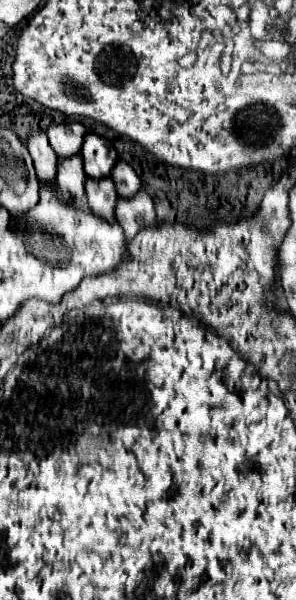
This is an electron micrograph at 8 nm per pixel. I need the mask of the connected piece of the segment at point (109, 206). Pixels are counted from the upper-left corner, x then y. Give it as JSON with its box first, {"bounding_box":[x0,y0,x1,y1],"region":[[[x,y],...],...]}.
{"bounding_box":[86,177,120,223],"region":[[[110,177],[88,179],[86,181],[86,197],[88,197],[88,209],[92,209],[92,213],[104,217],[106,221],[116,223],[116,203],[118,203],[120,195]]]}

